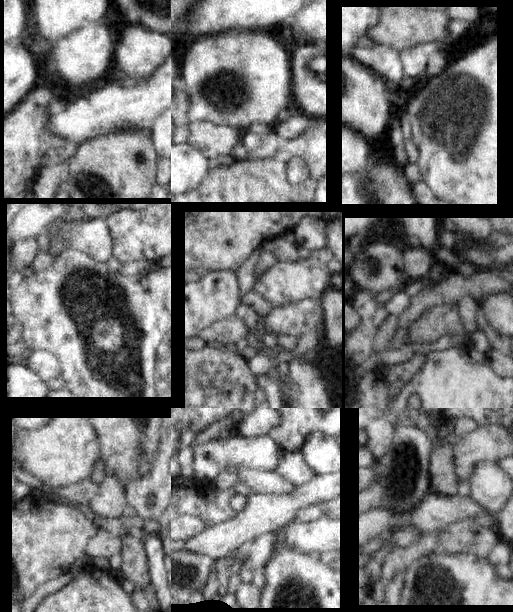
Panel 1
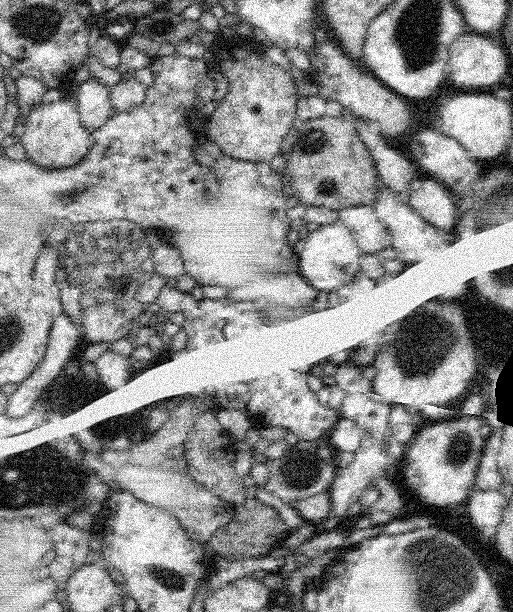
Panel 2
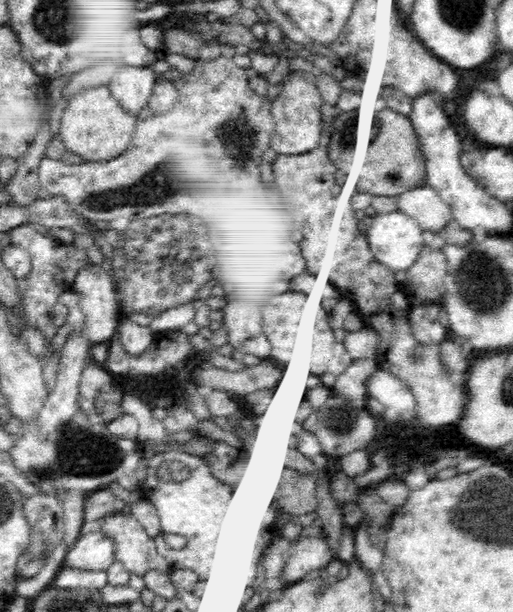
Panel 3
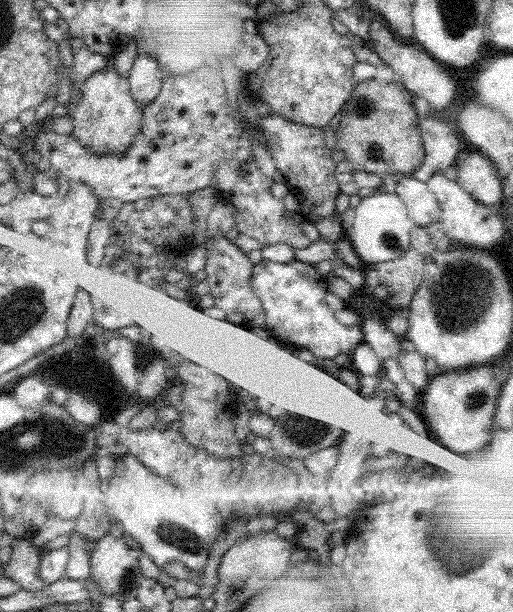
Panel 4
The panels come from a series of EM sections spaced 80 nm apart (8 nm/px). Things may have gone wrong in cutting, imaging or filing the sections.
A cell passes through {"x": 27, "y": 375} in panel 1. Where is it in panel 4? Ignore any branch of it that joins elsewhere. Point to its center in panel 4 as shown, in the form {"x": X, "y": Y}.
{"x": 145, "y": 83}

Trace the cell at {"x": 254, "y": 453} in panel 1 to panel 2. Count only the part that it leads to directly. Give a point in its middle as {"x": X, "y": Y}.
{"x": 46, "y": 266}

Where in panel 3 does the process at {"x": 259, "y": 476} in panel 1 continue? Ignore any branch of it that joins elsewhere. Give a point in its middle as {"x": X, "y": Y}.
{"x": 63, "y": 448}

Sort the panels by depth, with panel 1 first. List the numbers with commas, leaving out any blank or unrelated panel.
1, 3, 2, 4

